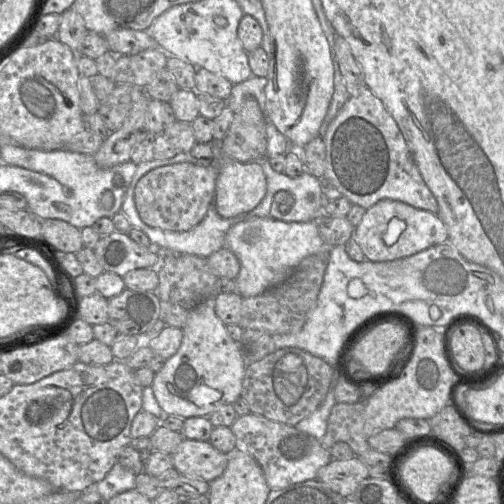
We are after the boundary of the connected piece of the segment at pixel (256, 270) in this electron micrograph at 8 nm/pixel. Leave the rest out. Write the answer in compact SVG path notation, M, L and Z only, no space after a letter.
M271 217L251 218L234 224L226 234L225 247L230 249L240 261L240 272L235 281L236 290L243 298L257 296L282 284L290 277L304 258L326 249L316 220L284 222Z

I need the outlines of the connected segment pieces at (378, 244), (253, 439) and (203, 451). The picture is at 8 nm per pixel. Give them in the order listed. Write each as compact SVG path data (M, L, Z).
M384 199L366 209L360 223L354 228L352 238L360 246L366 260L386 262L448 242L448 232L438 214L401 201Z
M250 412L238 416L231 429L236 437L236 449L251 455L257 461L271 490L316 479L319 470L332 460L330 450L325 449L313 436L295 426L272 421L262 415Z
M185 439L172 453L172 462L182 476L212 482L228 465L228 455L217 450L209 441Z

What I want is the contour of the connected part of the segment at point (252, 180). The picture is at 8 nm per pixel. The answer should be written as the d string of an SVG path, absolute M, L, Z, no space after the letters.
M222 160L216 182L214 206L223 218L234 218L253 210L265 197L266 175L260 161L240 163L235 160Z

